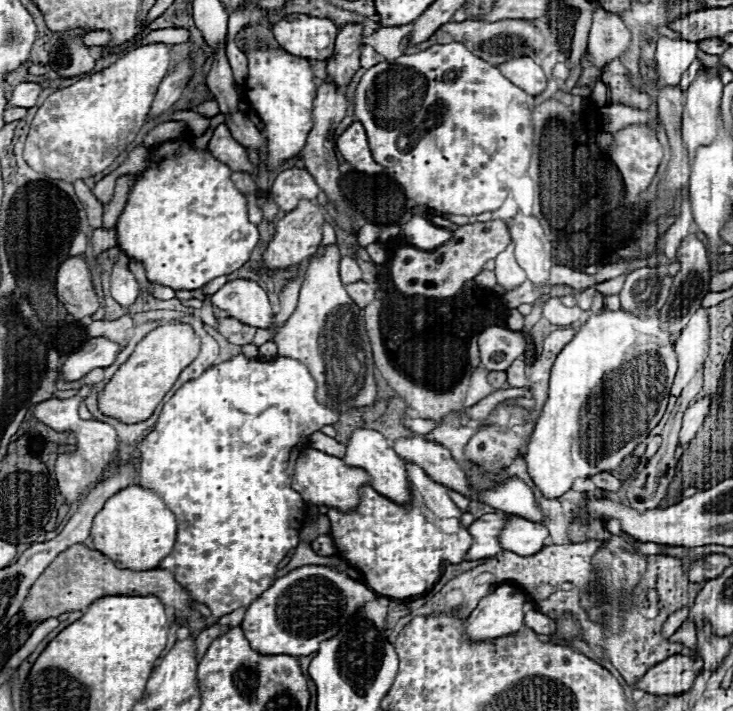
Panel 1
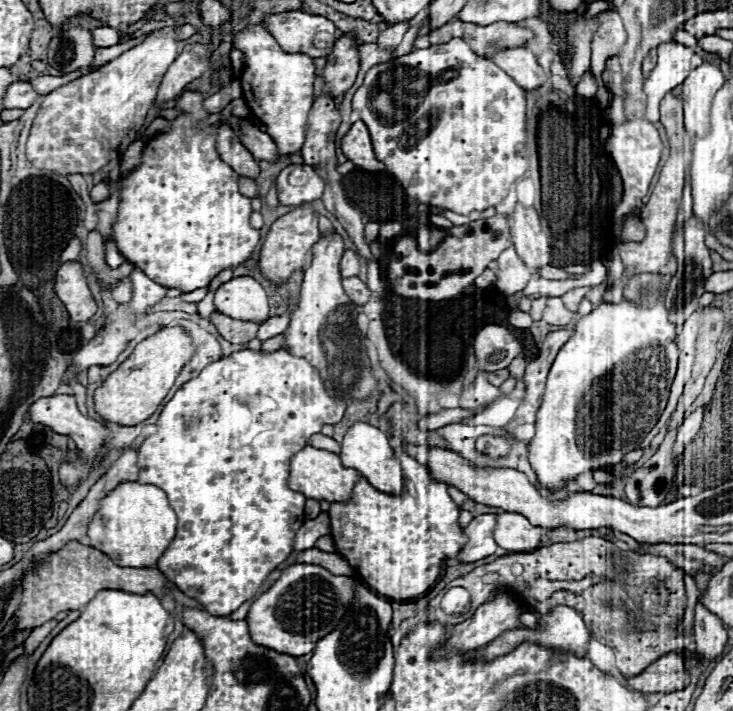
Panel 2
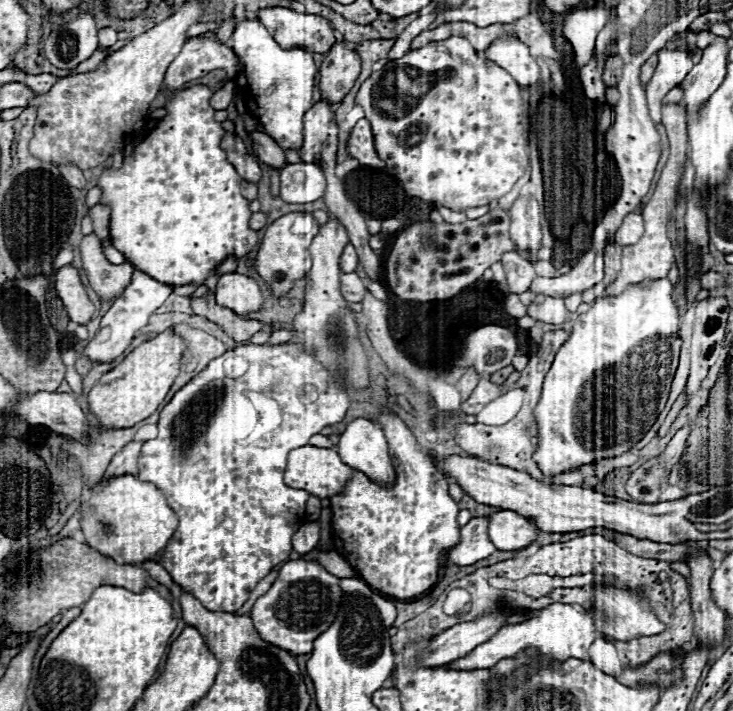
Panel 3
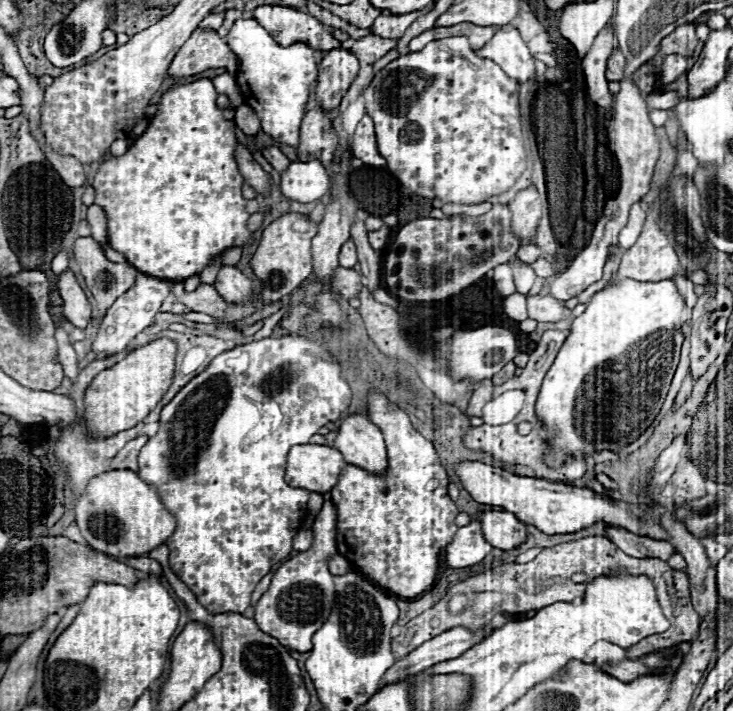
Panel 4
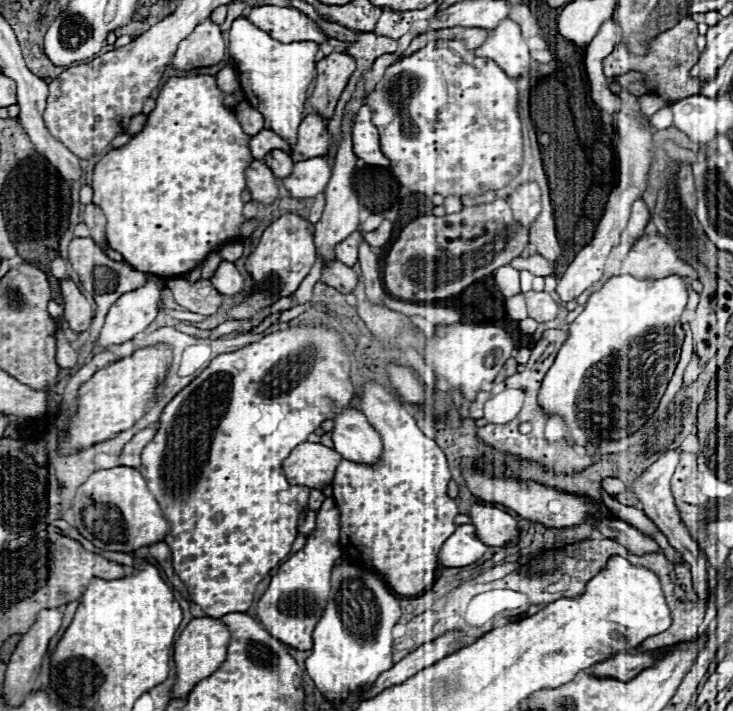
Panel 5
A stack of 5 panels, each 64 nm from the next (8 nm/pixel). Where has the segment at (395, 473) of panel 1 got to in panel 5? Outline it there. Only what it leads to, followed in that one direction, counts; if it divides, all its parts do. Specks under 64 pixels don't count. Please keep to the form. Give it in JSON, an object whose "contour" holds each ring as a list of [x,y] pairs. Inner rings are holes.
{"contour":[[[344,408],[344,410],[340,410],[334,416],[332,440],[334,440],[334,450],[340,452],[344,460],[360,462],[360,464],[368,464],[368,466],[374,466],[376,462],[380,462],[380,456],[382,456],[382,438],[370,426],[370,422],[366,420],[366,416],[360,410],[356,410],[356,408]]]}

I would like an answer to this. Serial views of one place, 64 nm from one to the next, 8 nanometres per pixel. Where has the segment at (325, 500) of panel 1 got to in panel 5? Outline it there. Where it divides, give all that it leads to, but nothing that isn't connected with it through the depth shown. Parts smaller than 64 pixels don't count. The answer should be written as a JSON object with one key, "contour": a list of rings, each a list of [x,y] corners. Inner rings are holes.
{"contour":[[[302,442],[284,460],[284,472],[290,484],[324,490],[332,484],[340,460],[342,456],[324,444]]]}

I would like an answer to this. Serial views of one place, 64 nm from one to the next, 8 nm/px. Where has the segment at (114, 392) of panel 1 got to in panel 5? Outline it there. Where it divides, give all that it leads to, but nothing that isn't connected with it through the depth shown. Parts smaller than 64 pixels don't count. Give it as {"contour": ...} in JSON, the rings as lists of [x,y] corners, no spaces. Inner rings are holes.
{"contour":[[[156,344],[140,348],[132,356],[126,356],[110,364],[108,368],[98,370],[86,384],[80,386],[76,414],[70,416],[68,436],[64,442],[58,444],[58,448],[64,454],[70,454],[80,448],[88,448],[96,442],[114,438],[116,434],[132,428],[146,414],[148,404],[156,398],[156,388],[166,380],[170,362],[172,362],[170,346]]]}

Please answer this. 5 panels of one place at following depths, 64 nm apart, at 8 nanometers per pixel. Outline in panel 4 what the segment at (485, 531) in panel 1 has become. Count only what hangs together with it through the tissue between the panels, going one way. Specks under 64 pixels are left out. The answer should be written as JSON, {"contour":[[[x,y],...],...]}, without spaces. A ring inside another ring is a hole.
{"contour":[[[478,520],[462,526],[456,538],[446,546],[446,562],[450,568],[468,568],[482,562],[492,552],[492,546],[482,534]]]}

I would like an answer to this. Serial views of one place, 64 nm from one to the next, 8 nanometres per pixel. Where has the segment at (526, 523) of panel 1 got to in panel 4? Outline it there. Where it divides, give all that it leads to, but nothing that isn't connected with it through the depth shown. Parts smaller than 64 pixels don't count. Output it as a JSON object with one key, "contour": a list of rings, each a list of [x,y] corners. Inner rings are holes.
{"contour":[[[482,512],[478,516],[482,522],[484,538],[498,550],[514,550],[528,540],[528,530],[522,520],[518,520],[512,512]]]}

